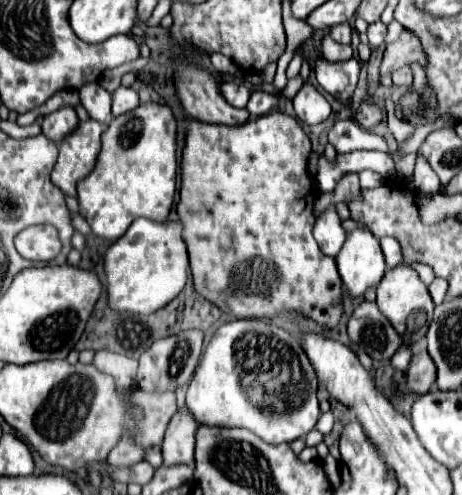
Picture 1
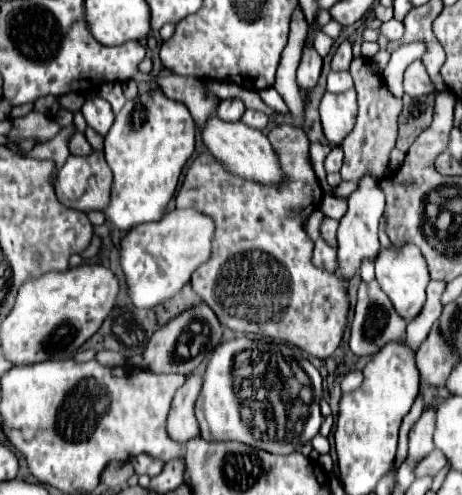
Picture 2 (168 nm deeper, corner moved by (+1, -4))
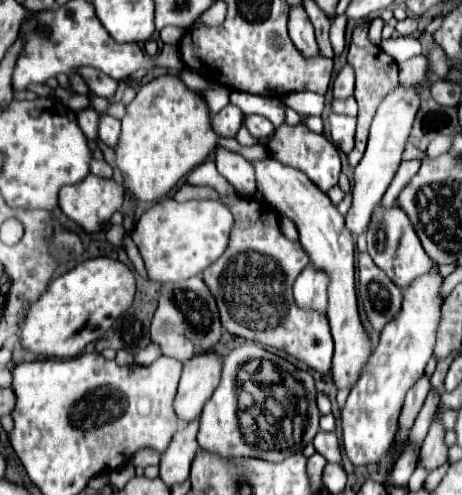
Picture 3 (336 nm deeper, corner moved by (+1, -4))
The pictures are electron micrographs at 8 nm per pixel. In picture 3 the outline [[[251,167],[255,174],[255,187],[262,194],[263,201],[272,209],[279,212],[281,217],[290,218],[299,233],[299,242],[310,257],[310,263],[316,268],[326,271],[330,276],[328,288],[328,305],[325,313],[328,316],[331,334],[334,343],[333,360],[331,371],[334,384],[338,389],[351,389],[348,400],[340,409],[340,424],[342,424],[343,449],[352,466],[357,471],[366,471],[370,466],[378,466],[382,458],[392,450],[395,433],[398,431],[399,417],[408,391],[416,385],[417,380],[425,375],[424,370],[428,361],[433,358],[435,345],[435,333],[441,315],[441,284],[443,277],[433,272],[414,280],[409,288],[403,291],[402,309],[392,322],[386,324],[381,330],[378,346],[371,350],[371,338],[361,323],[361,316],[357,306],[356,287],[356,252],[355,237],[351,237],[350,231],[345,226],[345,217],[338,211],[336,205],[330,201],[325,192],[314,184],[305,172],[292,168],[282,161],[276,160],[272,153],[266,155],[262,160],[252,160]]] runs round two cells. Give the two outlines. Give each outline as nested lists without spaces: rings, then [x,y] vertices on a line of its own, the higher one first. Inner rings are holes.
[[[272,153],[266,155],[262,160],[252,160],[251,167],[255,174],[255,187],[262,194],[263,201],[269,204],[272,209],[279,212],[281,217],[290,218],[299,233],[299,242],[302,244],[305,252],[310,257],[310,263],[316,268],[326,271],[330,276],[330,285],[328,288],[328,305],[325,313],[328,316],[331,334],[334,343],[333,360],[331,371],[334,384],[338,389],[353,387],[360,377],[362,368],[371,355],[371,338],[361,323],[361,316],[358,313],[357,306],[357,287],[356,287],[356,252],[355,237],[351,237],[350,231],[345,226],[345,217],[338,211],[336,205],[330,201],[325,192],[322,192],[318,185],[314,184],[305,172],[292,168],[282,161],[276,160]]]
[[[429,273],[429,275],[421,276],[421,279],[414,280],[411,286],[403,291],[401,312],[381,330],[378,346],[371,351],[357,383],[351,387],[346,404],[340,409],[340,424],[342,424],[340,444],[342,444],[348,460],[352,462],[352,466],[357,471],[360,471],[361,468],[362,471],[366,471],[369,466],[378,466],[388,451],[392,450],[406,394],[416,385],[417,380],[425,375],[424,370],[428,361],[433,358],[435,333],[441,315],[441,304],[443,303],[441,297],[442,281],[443,277],[440,277],[438,273]]]

